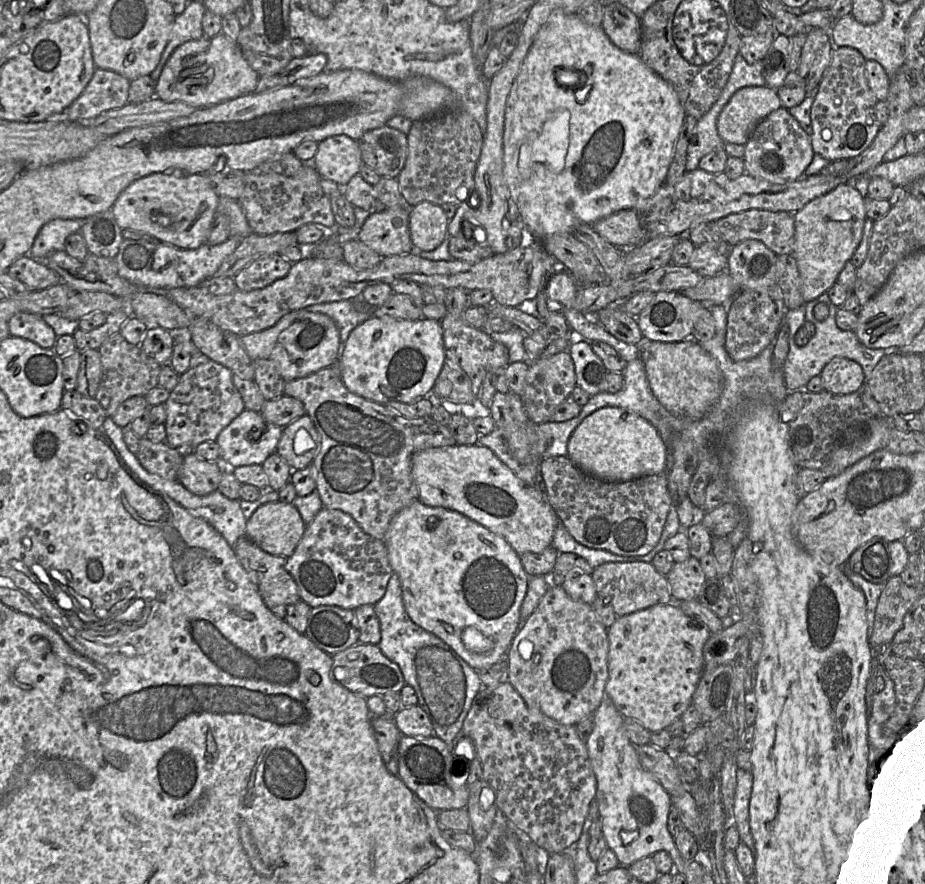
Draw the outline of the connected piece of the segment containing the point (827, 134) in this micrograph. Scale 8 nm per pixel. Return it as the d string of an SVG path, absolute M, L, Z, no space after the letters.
M850 47L833 49L811 108L811 145L814 153L829 162L849 160L863 153L880 130L875 113L877 101L868 84L866 60L862 54Z

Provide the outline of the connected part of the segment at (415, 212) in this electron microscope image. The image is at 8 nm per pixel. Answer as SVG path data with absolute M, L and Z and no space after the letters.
M427 201L411 208L410 236L415 248L433 251L448 234L447 216L441 206Z

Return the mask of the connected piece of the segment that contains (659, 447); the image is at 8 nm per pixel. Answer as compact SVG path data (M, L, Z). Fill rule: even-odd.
M604 407L586 417L568 442L568 458L583 472L607 482L626 482L666 471L666 447L657 429L638 414Z

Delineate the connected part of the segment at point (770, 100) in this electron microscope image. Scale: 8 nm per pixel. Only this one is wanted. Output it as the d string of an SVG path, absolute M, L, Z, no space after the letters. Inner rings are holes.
M767 86L741 88L719 114L718 134L725 144L744 146L756 125L780 107L777 91Z

